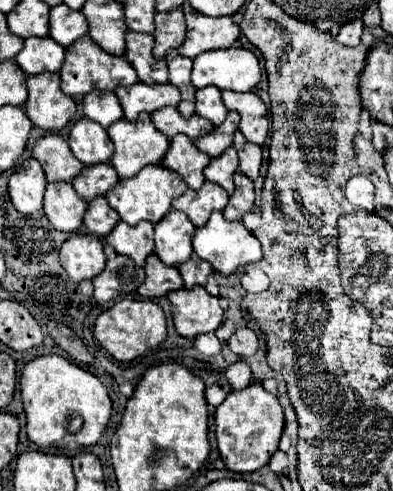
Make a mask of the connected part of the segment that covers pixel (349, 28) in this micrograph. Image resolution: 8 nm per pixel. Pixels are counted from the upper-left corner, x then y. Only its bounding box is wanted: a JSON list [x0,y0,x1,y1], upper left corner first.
[336,20,364,46]

